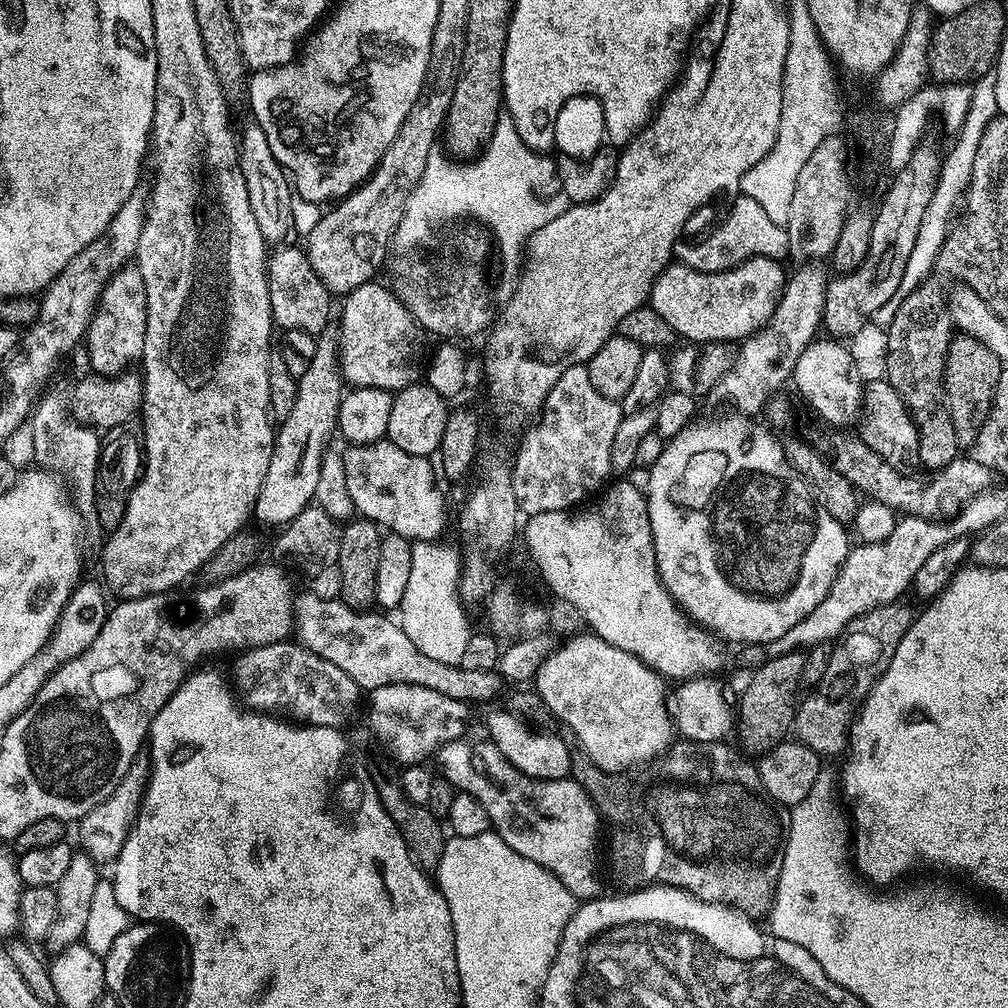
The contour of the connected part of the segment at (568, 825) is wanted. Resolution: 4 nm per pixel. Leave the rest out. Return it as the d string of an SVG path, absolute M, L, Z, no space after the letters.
M461 738L458 740L450 741L448 744L442 744L434 752L434 759L436 758L435 767L439 769L442 776L449 781L455 788L456 792L465 792L470 794L476 799L482 806L482 810L486 810L488 815L488 823L500 835L506 842L506 846L510 846L518 854L522 854L522 858L530 858L530 862L538 862L538 866L542 866L546 870L550 870L555 874L558 879L566 886L566 890L570 890L572 895L576 897L577 901L587 902L593 898L601 895L602 889L600 889L600 880L596 877L596 839L602 836L602 821L600 816L596 813L596 807L592 804L592 799L586 794L584 787L574 779L566 780L539 780L533 776L527 776L522 774L522 770L517 768L510 763L509 760L504 757L502 750L498 750L498 746L492 743L487 738L481 738L481 740L468 740L469 738Z

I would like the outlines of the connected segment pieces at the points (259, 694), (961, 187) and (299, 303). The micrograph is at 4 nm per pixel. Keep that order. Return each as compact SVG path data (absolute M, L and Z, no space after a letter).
M299 642L250 648L241 656L244 657L236 666L236 684L244 691L247 707L257 712L272 714L279 710L305 724L340 728L362 696L362 689L346 670L338 670L334 662L318 658Z
M993 67L977 78L971 87L971 100L965 120L955 135L957 138L954 146L949 150L945 160L943 158L939 165L934 194L931 195L930 203L925 213L922 214L917 241L914 242L913 253L910 254L910 259L906 264L902 283L894 298L890 298L890 302L886 302L882 310L877 312L877 319L886 328L890 322L896 319L898 306L901 305L902 300L908 297L935 269L937 256L941 252L942 243L945 242L950 228L967 204L970 179L973 173L975 155L978 154L979 143L982 142L982 136L986 132L986 126L993 121L996 115L999 115L995 95L996 86L998 86L998 74L996 68Z
M303 247L300 248L280 248L276 253L271 253L267 261L268 269L268 293L270 294L270 310L272 311L272 323L277 329L289 332L290 330L306 330L306 334L319 337L320 331L328 324L328 319L333 319L334 304L332 308L333 293L314 274L314 266L310 266L310 258Z

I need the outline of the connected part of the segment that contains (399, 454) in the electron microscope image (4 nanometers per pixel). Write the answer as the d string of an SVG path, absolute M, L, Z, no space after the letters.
M386 438L372 444L357 444L344 452L346 466L346 490L354 502L356 512L363 519L373 520L381 529L394 536L405 536L408 541L439 541L444 528L444 496L436 489L438 472L433 461L426 456L411 456L406 450L398 450Z

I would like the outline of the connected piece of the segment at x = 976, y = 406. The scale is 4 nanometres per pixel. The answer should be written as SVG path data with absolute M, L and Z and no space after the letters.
M959 335L948 348L947 366L944 368L945 403L962 450L971 449L980 433L979 428L989 416L1002 368L1000 359L973 336Z

